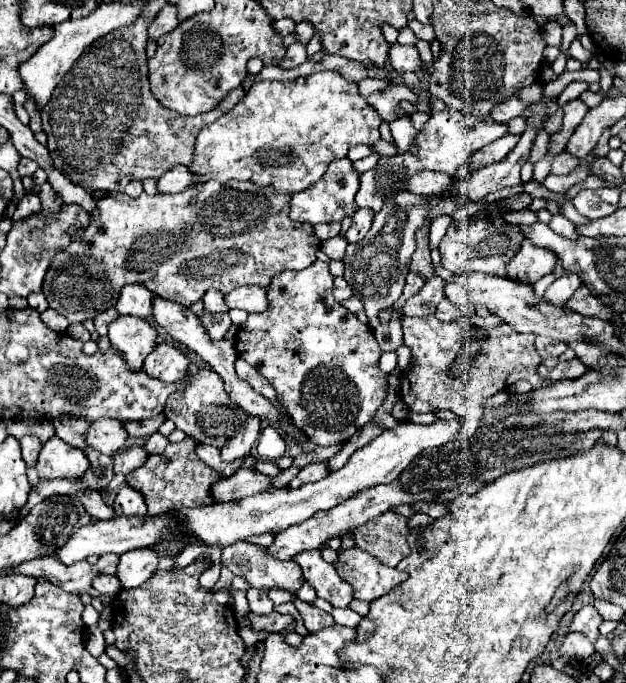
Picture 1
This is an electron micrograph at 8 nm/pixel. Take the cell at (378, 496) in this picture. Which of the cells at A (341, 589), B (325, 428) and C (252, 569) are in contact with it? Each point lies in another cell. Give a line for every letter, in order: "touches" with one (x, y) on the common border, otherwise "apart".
A: touches (305, 550)
B: apart
C: touches (277, 557)

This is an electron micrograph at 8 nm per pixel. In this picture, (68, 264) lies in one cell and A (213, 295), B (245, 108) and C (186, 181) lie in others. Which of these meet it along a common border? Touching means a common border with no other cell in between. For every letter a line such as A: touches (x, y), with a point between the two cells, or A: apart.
A: touches (215, 289)
B: touches (247, 180)
C: touches (180, 191)

